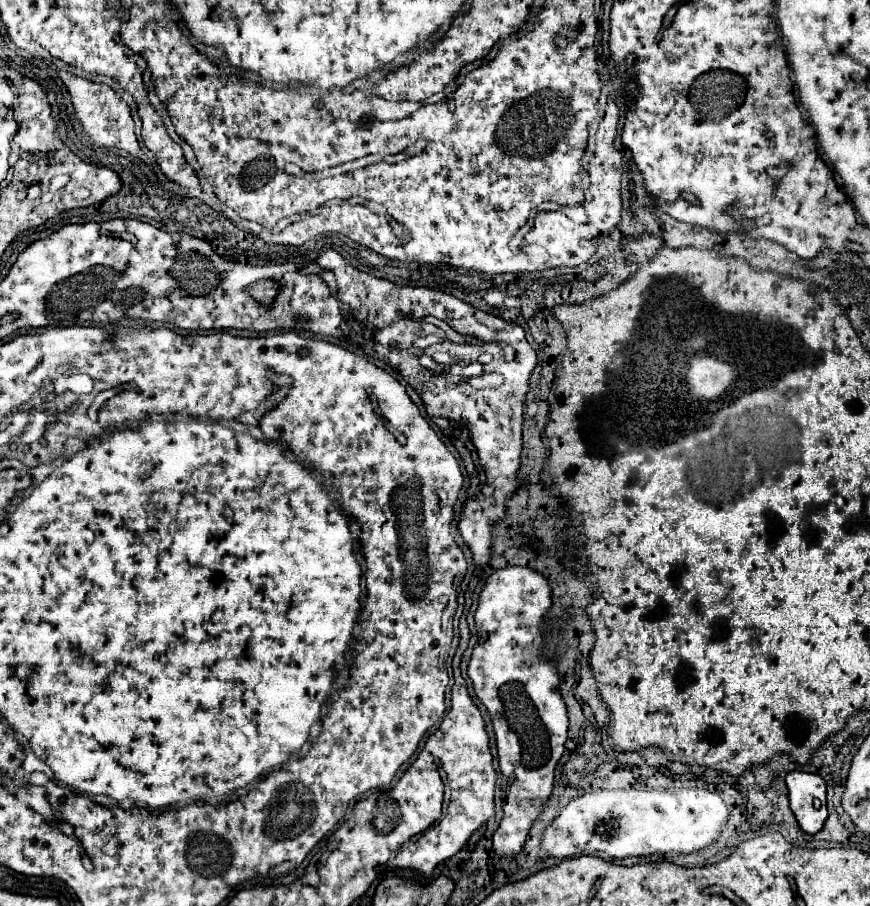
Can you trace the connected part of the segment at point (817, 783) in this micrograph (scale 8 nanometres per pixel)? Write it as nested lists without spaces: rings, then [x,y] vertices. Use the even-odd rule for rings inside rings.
[[[790,772],[786,776],[790,792],[790,808],[806,834],[816,834],[824,828],[826,810],[826,782],[818,774]]]

